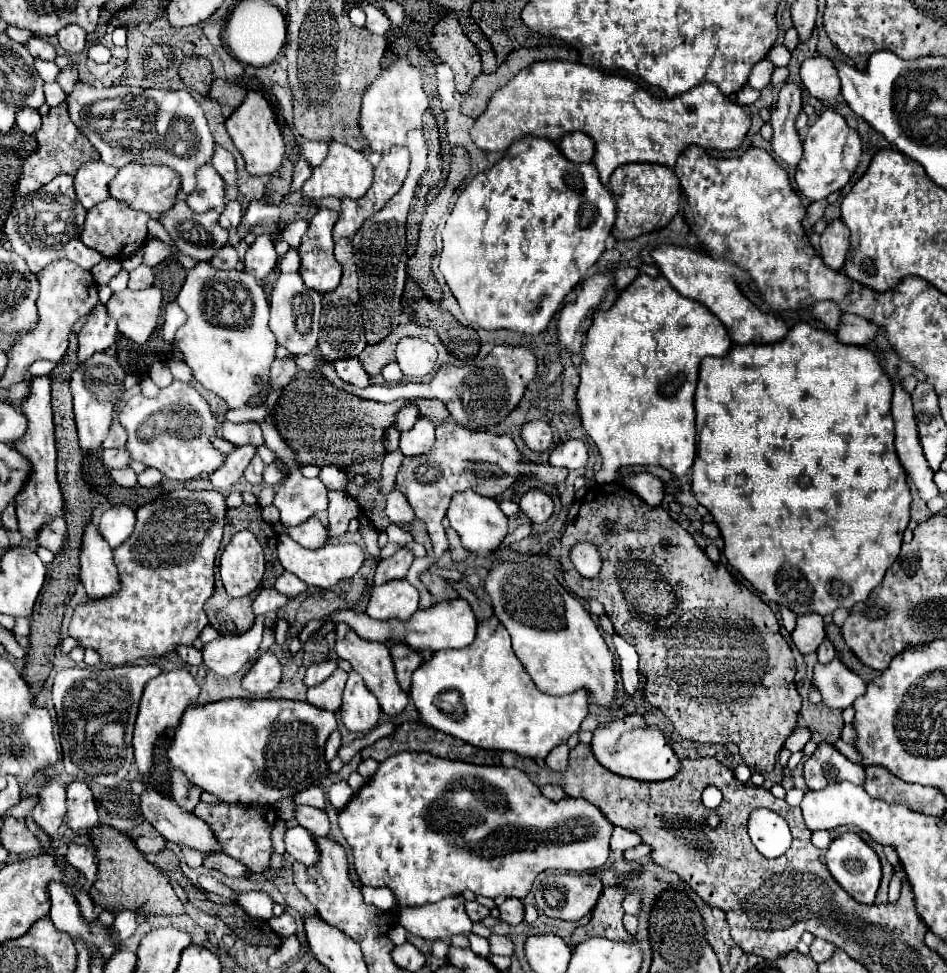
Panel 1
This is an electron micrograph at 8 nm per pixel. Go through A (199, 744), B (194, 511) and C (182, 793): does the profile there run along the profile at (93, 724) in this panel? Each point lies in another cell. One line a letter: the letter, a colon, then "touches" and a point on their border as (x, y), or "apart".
A: apart
B: touches (132, 662)
C: apart

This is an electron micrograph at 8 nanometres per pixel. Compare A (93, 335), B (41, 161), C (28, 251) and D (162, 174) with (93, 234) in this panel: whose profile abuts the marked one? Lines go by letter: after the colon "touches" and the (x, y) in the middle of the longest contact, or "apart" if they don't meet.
A: apart
B: apart
C: touches (82, 240)
D: touches (131, 206)

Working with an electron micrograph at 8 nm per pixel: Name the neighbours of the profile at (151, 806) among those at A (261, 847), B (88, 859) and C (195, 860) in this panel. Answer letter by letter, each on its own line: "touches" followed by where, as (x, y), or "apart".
A: touches (211, 828)
B: apart
C: touches (187, 847)

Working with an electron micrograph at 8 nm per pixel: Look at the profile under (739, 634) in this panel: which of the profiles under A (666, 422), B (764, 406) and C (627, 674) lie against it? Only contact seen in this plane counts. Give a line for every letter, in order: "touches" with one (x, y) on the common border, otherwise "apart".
A: touches (605, 483)
B: touches (751, 587)
C: touches (634, 649)

